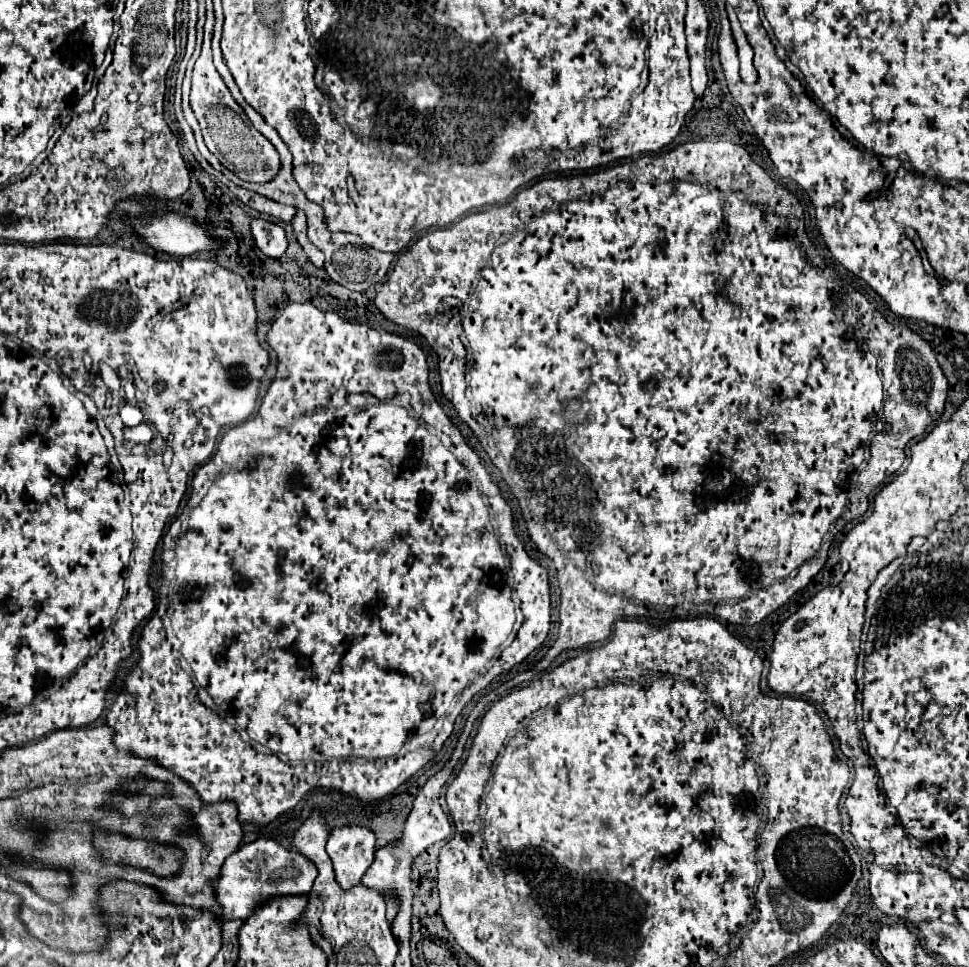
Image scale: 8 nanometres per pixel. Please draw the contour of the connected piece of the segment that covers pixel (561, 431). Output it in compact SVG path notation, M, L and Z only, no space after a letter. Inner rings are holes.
M699 140L699 142L685 142L685 144L681 144L681 145L679 145L679 146L677 146L677 148L675 148L675 150L671 150L671 152L667 152L667 154L659 154L659 156L657 156L657 154L651 154L651 155L644 155L644 156L642 156L642 157L640 157L640 158L639 158L639 159L638 159L638 160L631 160L631 161L628 161L628 162L625 162L625 163L622 163L622 164L618 164L618 165L617 165L617 166L614 166L614 167L611 167L611 168L605 168L605 170L597 170L597 171L595 171L595 172L593 172L593 174L573 174L573 176L565 176L565 178L545 178L545 180L539 180L539 182L535 182L535 184L533 184L533 186L531 186L531 188L523 188L523 190L521 190L521 192L519 192L519 194L517 194L517 196L515 196L515 198L513 198L513 200L511 200L511 202L507 202L507 204L503 204L503 206L491 206L491 208L489 208L489 210L487 210L487 212L483 212L483 210L481 210L481 212L473 212L473 214L469 214L469 216L467 216L467 218L463 218L463 220L459 220L459 222L457 222L457 224L453 224L453 226L451 226L451 228L443 228L443 230L433 230L433 232L429 232L429 234L425 234L425 236L423 236L423 238L419 238L419 240L417 240L417 242L415 242L415 244L413 244L413 246L409 246L409 248L407 248L407 250L405 250L405 252L403 252L403 254L401 254L401 256L399 256L399 260L397 260L397 264L395 264L395 270L393 270L393 274L389 274L389 276L387 276L387 280L385 280L385 282L383 282L383 286L381 286L381 290L379 290L379 292L377 292L377 298L375 298L375 306L377 306L377 308L379 308L379 310L381 310L381 314L383 314L383 316L385 316L385 318L389 318L389 320L391 320L391 322L395 322L395 324L399 324L399 326L403 326L403 328L409 328L409 330L415 330L415 332L419 332L419 334L421 334L421 336L423 336L423 338L425 338L425 340L427 340L427 342L429 342L429 344L431 344L431 348L433 348L433 350L435 350L435 352L437 352L437 356L439 356L439 374L441 374L441 386L443 386L443 394L445 394L445 396L447 396L447 398L449 398L449 400L451 400L451 404L453 404L453 406L455 406L455 408L457 408L457 412L459 412L459 416L461 416L461 420L463 420L463 422L467 422L467 424L469 424L469 428L471 428L471 430L473 430L473 432L475 432L475 436L477 436L477 438L479 438L479 442L481 442L481 446L483 446L483 450L485 450L485 452L487 452L487 454L489 454L489 458L491 458L491 462L493 462L493 464L495 464L495 466L497 466L497 468L499 468L499 472L501 472L501 476L503 476L503 480L505 480L505 482L507 482L507 484L509 484L509 486L511 486L511 492L513 492L513 494L515 494L515 498L517 498L517 500L519 500L519 506L521 506L521 512L523 512L523 518L525 518L525 522L527 522L527 528L529 528L529 536L531 536L531 540L533 540L533 542L535 542L535 544L537 544L537 548L539 548L539 552L541 552L541 554L545 554L545 556L547 556L547 558L551 558L551 560L553 560L553 562L555 562L555 568L557 568L557 578L559 578L559 582L561 582L561 608L559 608L559 616L561 616L561 626L559 626L559 633L558 633L558 638L557 638L557 642L555 642L555 644L553 644L553 648L551 648L551 650L549 650L549 654L547 654L547 658L549 658L549 656L557 656L557 654L561 654L561 652L563 652L563 650L577 650L577 648L583 648L583 646L587 646L587 644L593 644L593 642L603 642L603 640L607 640L607 638L609 638L609 630L611 630L611 626L613 626L613 624L615 624L615 622L617 622L617 620L625 620L625 618L633 618L633 614L639 614L639 616L641 616L641 606L637 606L637 602L645 602L645 606L649 606L649 610L665 610L665 620L673 620L673 618L675 618L675 616L677 616L677 618L689 618L689 614L691 614L691 616L701 616L701 614L709 614L709 616L715 616L715 618L721 618L721 620L727 620L727 622L729 622L729 624L747 624L747 626L753 626L753 624L757 624L757 622L761 622L761 620L763 620L763 618L765 618L765 616L769 616L769 614L771 614L771 612L775 612L775 610L777 610L777 608L779 608L779 606L783 606L783 604L785 604L785 602L787 602L787 600L789 600L789 598L791 598L791 596L793 596L793 594L795 594L795 592L799 592L799 590L801 590L801 588L805 588L805 586L807 586L807 584L809 584L809 578L813 578L813 576L815 576L815 574L817 574L817 572L819 572L819 570L821 570L821 568L823 568L823 566L821 566L821 564L823 564L823 562L825 562L825 560L827 560L827 550L829 550L829 544L831 544L831 542L833 542L833 538L835 538L835 534L837 534L837 532L839 532L839 530L841 530L841 528L843 528L843 526L845 526L845 524L847 524L847 522L851 522L851 520L855 520L855 518L859 518L859 516L863 516L863 514L865 514L865 510L867 510L867 498L869 498L869 492L873 492L873 490L875 490L875 488L877 488L877 486L879 486L879 484L883 484L883 482L885 482L885 480L887 480L887 478L889 478L889 476L891 476L891 474L895 474L895 472L897 472L897 470L899 470L899 468L901 468L901 466L903 466L903 462L905 462L905 444L907 444L907 442L909 442L909 440L913 440L913 438L915 438L915 436L921 436L921 434L923 434L923 432L925 432L925 430L927 430L927 426L929 426L929 424L933 424L933 422L935 422L935 420L939 420L939 418L941 418L941 414L943 414L943 406L945 406L945 398L947 398L947 378L945 378L945 376L943 376L943 372L941 372L941 366L939 366L939 364L937 364L937 358L935 358L935 352L933 352L933 348L931 348L931 346L929 346L929 344L927 344L927 342L925 342L925 340L923 340L923 338L921 338L921 336L919 336L919 334L915 334L915 332L913 332L913 330L909 330L909 328L907 328L907 326L893 326L893 324L889 324L889 322L887 322L887 320L885 320L885 318L883 318L883 316L881 316L881 312L877 312L877 311L878 311L878 310L876 310L876 309L875 309L875 308L874 308L874 306L873 306L873 305L872 305L872 304L871 304L871 303L870 303L870 302L869 302L869 301L868 301L868 300L867 300L867 298L866 298L866 297L865 297L865 296L864 296L864 295L863 295L863 294L861 294L861 293L859 293L859 292L858 292L858 291L856 291L856 290L851 290L851 291L850 291L850 292L849 292L849 294L847 294L847 292L845 292L845 290L843 290L843 288L841 288L841 286L840 286L840 280L839 280L839 278L838 278L838 275L837 275L837 274L832 274L832 270L827 270L827 273L826 273L826 276L823 276L823 274L821 274L821 272L819 272L819 270L817 270L817 267L821 267L821 268L825 268L825 267L827 267L827 268L828 268L828 269L830 269L830 268L829 268L829 266L828 266L828 265L827 265L827 264L826 264L826 262L822 262L822 261L823 261L823 260L824 260L824 258L823 258L823 257L821 257L821 256L820 256L820 255L819 255L819 254L818 254L818 253L817 253L817 251L816 251L816 249L815 249L815 246L814 246L814 245L813 245L813 244L811 244L811 240L809 240L809 237L808 237L808 235L807 235L807 234L797 234L797 230L793 230L793 226L789 226L789 222L785 222L785 218L788 218L788 219L791 219L791 218L794 218L794 217L796 217L796 218L798 218L798 219L800 219L800 218L802 218L802 217L803 217L803 208L802 208L802 206L801 206L801 204L799 204L799 200L797 200L797 196L793 196L793 194L791 194L791 192L789 192L789 190L785 190L785 188L779 188L779 186L775 186L775 182L773 182L773 180L771 180L771 176L769 176L769 174L767 174L767 172L765 172L765 170L763 170L763 168L761 168L761 166L757 166L757 164L755 164L755 162L753 162L753 160L751 160L751 156L749 156L749 154L747 154L747 150L745 150L745 148L741 148L741 146L737 146L737 144L733 144L733 142L721 142L721 140L717 140L717 142L705 142L705 140ZM483 232L491 232L491 236L497 236L497 238L483 238ZM831 524L833 524L833 532L835 532L835 534L829 534L829 538L825 538L825 546L821 546L821 542L823 542L823 536L825 536L825 534L827 534L827 530L829 530L829 528L831 528ZM815 554L817 554L817 562L819 562L819 560L823 560L823 562L819 562L819 564L817 564L817 566L819 566L819 568L817 568L817 570L813 570L813 574L809 574L809 572L807 572L807 574L805 574L805 578L801 578L801 576L797 576L797 570L795 570L795 568L797 568L797 566L801 566L801 564L805 564L805 562L809 562L809 560L811 560L811 558L815 558ZM757 578L759 578L759 584L767 584L767 582L773 582L773 586L765 586L765 590L757 590L757 594L753 594L753 580L755 580L755 584L757 584Z

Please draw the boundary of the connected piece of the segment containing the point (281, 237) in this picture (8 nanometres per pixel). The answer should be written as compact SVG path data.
M253 218L251 220L251 232L255 238L257 248L269 256L269 258L281 258L287 250L287 238L285 232L279 224L273 224L263 218Z

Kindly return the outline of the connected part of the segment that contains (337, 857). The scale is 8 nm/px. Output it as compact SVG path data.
M359 826L337 828L329 836L325 850L333 860L337 884L343 890L351 890L375 860L375 836Z

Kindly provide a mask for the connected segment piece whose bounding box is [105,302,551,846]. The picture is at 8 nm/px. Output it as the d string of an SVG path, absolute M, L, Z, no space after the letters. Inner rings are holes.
M291 302L271 324L265 342L279 352L277 374L253 418L229 428L221 438L213 460L209 460L195 472L192 493L184 509L185 521L180 521L178 517L174 519L163 538L162 549L163 579L173 581L177 578L177 584L181 586L181 608L175 608L175 612L171 614L175 636L181 640L179 652L191 666L197 682L209 692L213 702L221 710L231 710L231 714L235 714L235 722L239 722L239 726L245 731L237 732L217 712L205 708L199 702L193 686L193 676L181 670L179 660L175 660L171 654L171 644L161 622L165 606L159 606L159 610L155 610L155 614L143 626L141 638L137 642L139 660L123 680L123 692L133 696L131 702L117 698L105 718L105 724L111 726L115 732L113 744L117 746L117 750L129 752L137 758L149 758L155 764L175 772L197 792L203 804L235 802L239 812L237 820L243 828L241 846L255 842L259 838L259 830L263 830L283 812L293 810L313 788L337 790L345 796L361 800L363 804L393 794L425 765L425 757L417 752L429 752L431 746L433 752L441 750L449 734L452 734L455 718L459 716L463 706L478 695L497 674L508 672L525 660L535 648L539 648L545 642L551 625L548 572L525 552L514 530L510 506L498 486L493 484L484 465L479 462L477 454L466 443L443 408L437 404L427 378L430 369L425 354L415 342L385 332L381 328L369 328L367 324L351 324L333 312L321 312L313 304L297 302ZM277 754L285 754L293 765L303 765L285 766L285 762Z

